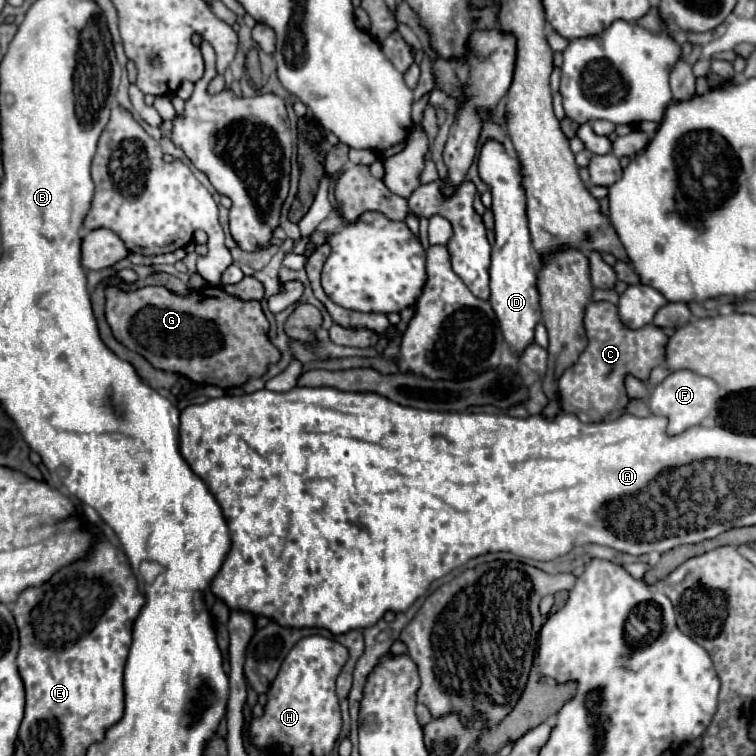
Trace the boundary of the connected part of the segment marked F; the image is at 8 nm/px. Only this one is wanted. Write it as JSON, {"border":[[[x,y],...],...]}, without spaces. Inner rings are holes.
{"border":[[[676,370],[668,374],[650,394],[650,410],[652,414],[658,416],[668,416],[668,434],[680,434],[696,424],[700,424],[718,404],[720,398],[720,388],[714,380],[700,376],[692,370]]]}

